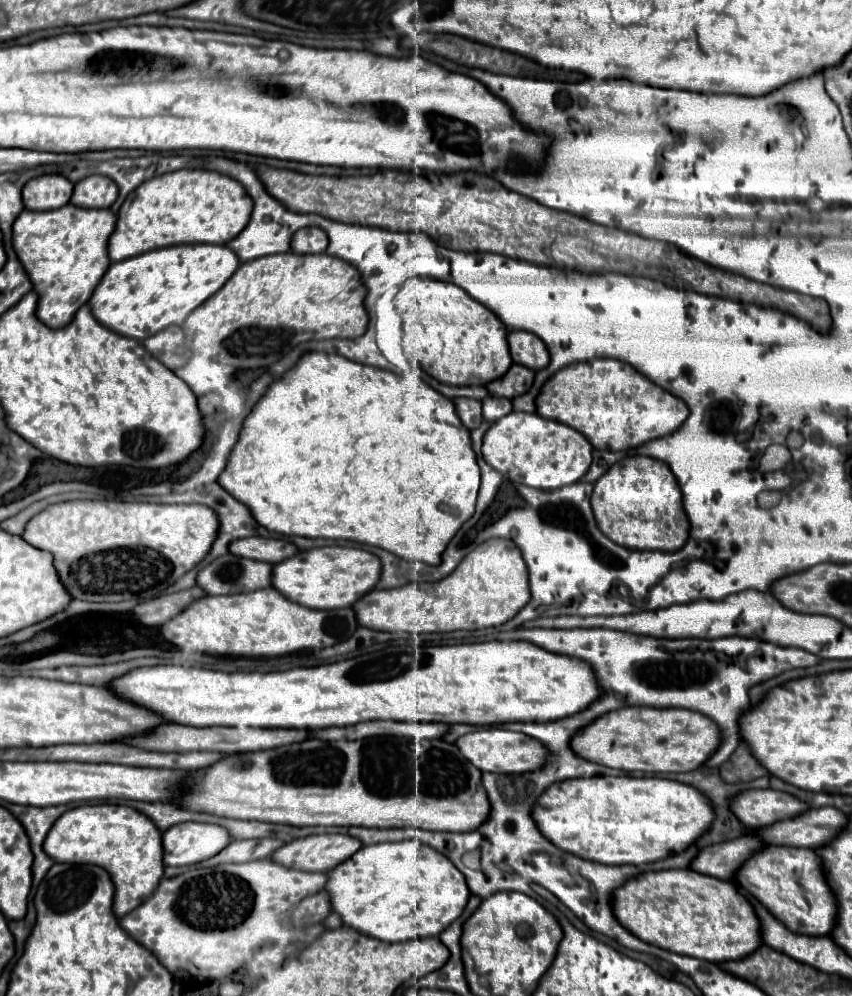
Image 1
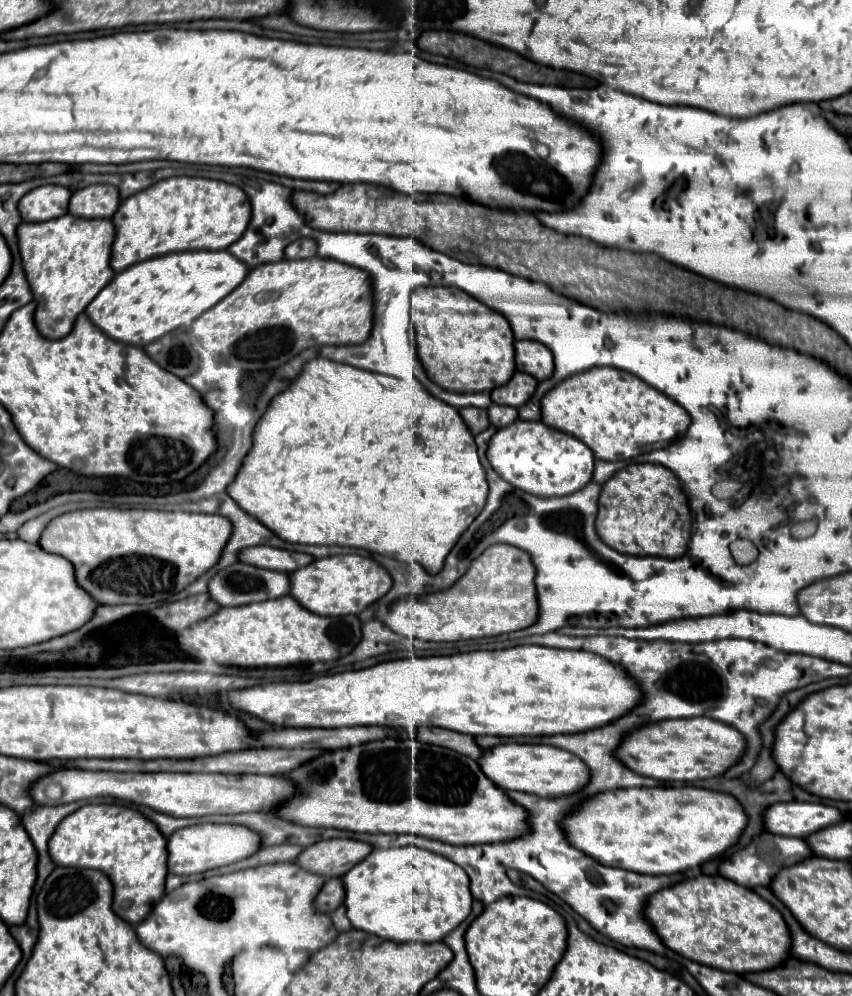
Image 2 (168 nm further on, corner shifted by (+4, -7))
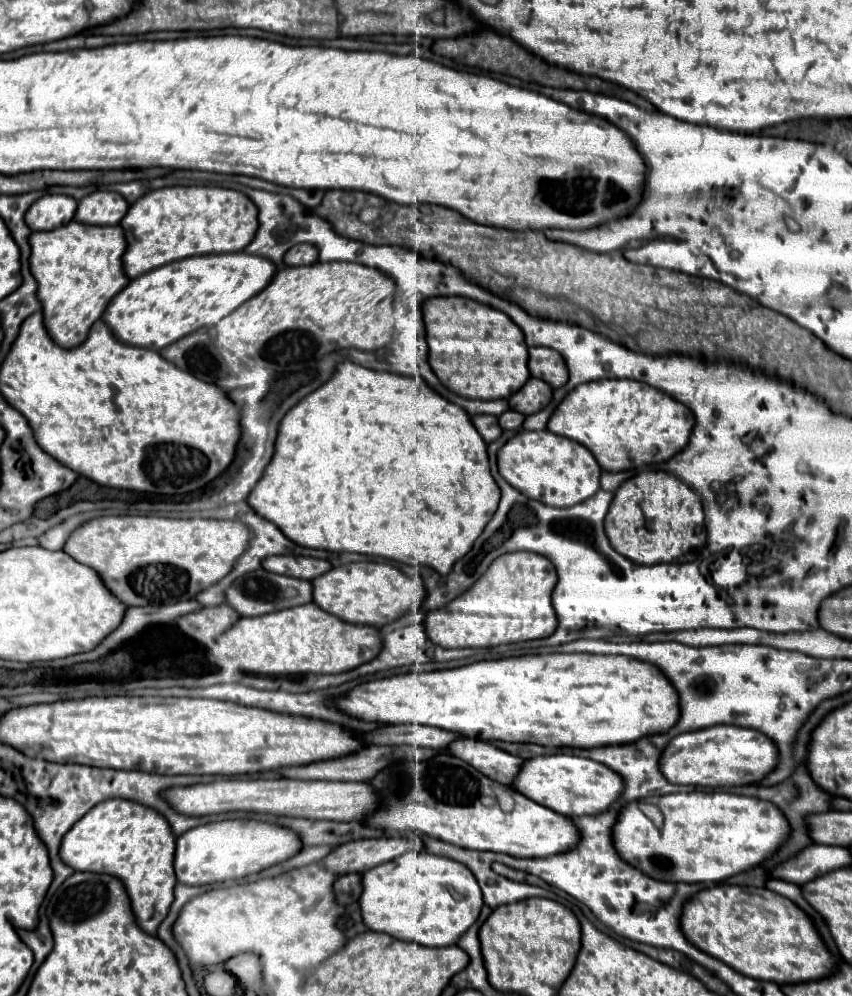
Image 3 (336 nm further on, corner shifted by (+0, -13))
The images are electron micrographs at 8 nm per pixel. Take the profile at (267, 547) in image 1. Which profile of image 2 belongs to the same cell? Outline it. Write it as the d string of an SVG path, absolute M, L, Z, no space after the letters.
M252 546L252 548L244 548L238 554L238 560L244 564L258 566L258 568L290 574L290 572L310 564L314 558L310 554L288 552L288 550L280 550L280 548L272 548L272 546Z

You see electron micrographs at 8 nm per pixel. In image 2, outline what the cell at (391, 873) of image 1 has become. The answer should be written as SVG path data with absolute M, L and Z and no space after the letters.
M416 846L372 850L362 862L344 874L342 884L346 890L346 916L352 926L390 942L440 942L470 914L472 908L472 896L468 888L470 880L466 872L452 864L448 858Z

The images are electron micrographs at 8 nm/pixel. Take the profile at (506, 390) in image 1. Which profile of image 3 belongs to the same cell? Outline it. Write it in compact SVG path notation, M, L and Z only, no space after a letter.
M530 378L514 396L510 396L510 408L520 414L534 414L548 406L552 400L552 386L544 380Z

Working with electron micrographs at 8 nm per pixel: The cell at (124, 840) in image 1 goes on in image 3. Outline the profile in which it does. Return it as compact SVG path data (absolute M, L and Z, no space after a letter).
M112 798L94 806L80 822L76 822L76 826L72 826L62 840L60 858L74 870L106 872L120 878L132 900L138 926L156 936L156 930L174 900L174 846L176 836L162 814L132 800Z

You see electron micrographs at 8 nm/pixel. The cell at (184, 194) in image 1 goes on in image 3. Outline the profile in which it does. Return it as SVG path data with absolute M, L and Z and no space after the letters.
M172 186L152 190L138 198L120 226L128 240L124 270L134 280L174 260L244 250L258 230L258 210L256 204L238 190L218 186Z

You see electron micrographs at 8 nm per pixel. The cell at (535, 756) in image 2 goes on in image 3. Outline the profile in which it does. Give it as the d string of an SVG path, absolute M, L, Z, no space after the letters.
M554 754L554 756L538 756L526 760L514 788L520 794L526 794L530 800L548 806L554 812L566 816L596 816L606 812L624 792L624 780L620 774L610 770L608 766L568 754Z

